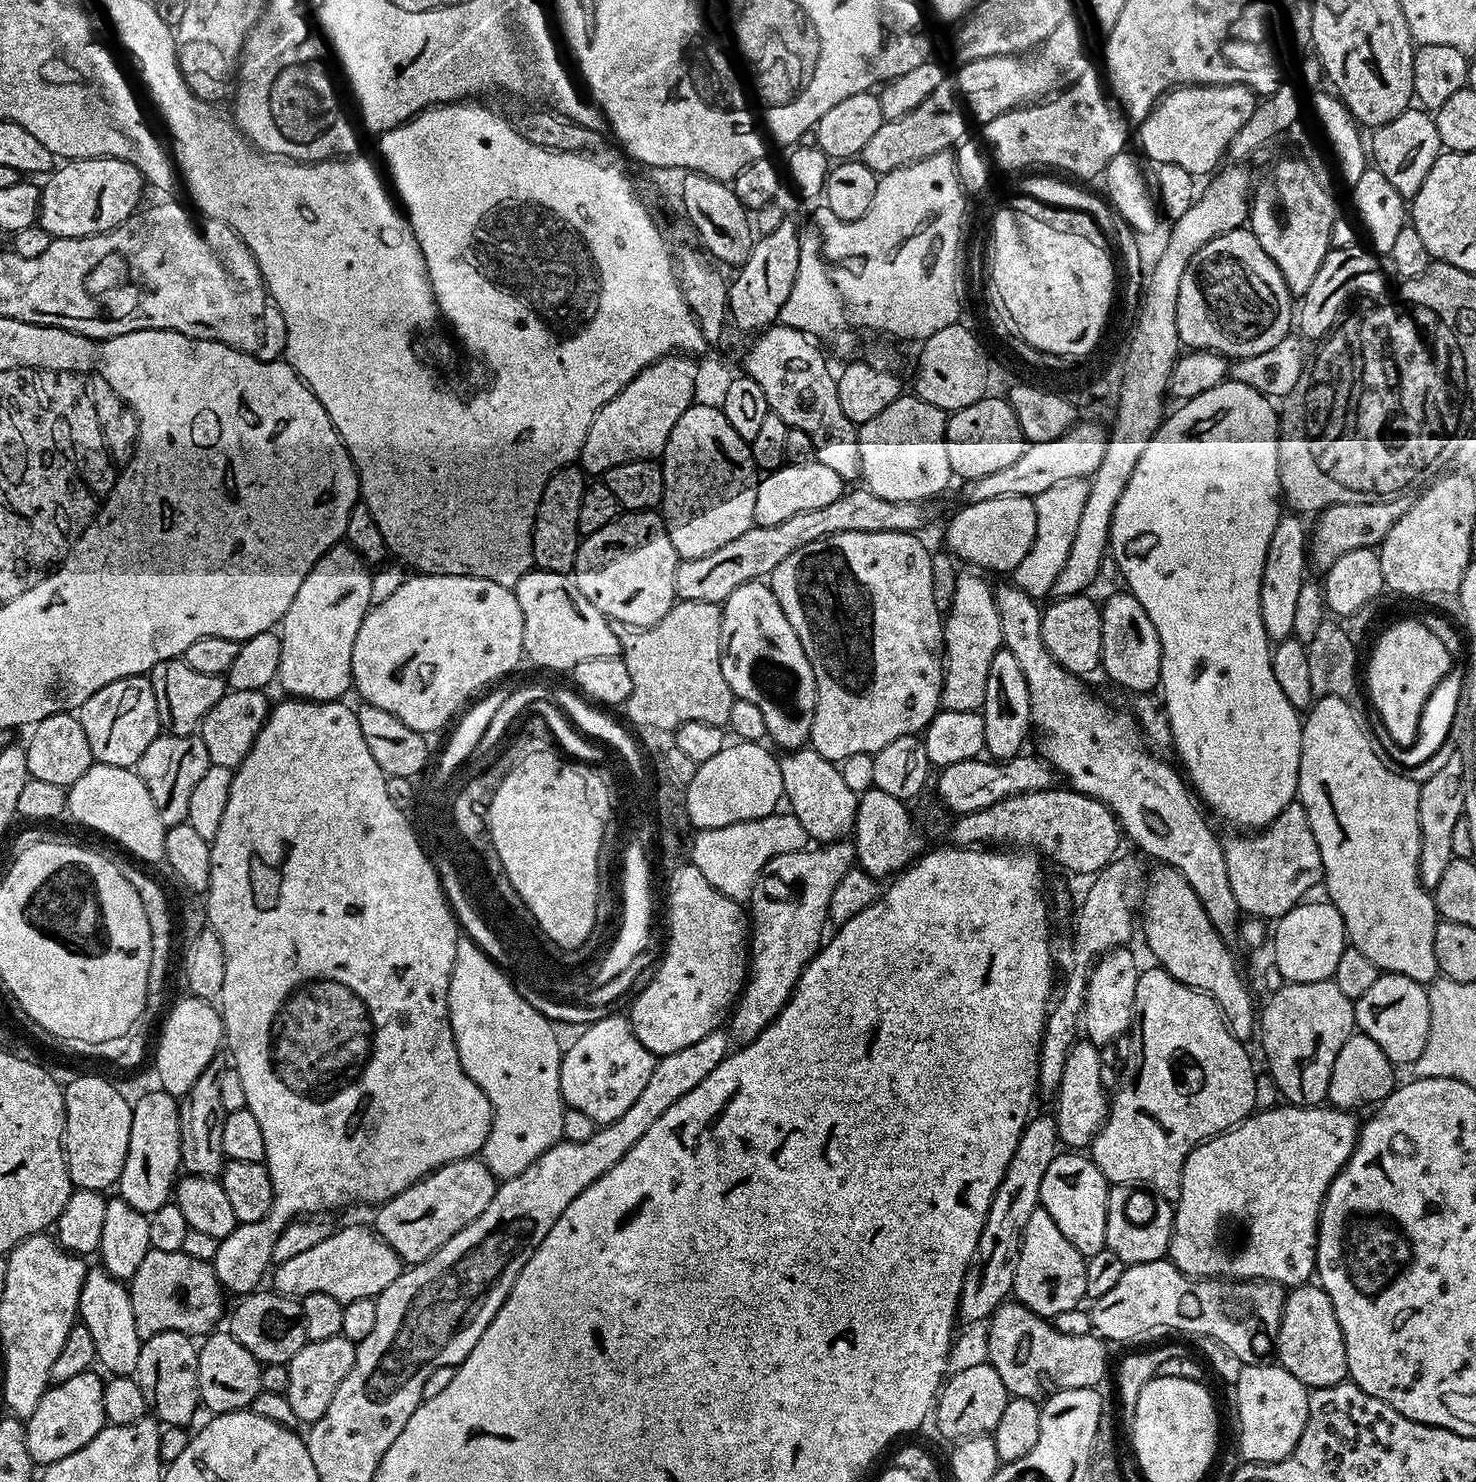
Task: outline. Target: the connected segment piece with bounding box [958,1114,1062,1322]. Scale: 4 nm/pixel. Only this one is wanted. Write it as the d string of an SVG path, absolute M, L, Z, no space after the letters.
M1033 1115L1020 1135L1018 1150L1014 1150L1014 1158L1010 1158L1010 1166L990 1202L982 1234L976 1243L976 1258L962 1282L958 1309L961 1321L988 1320L996 1308L1013 1295L1014 1274L1018 1270L1026 1221L1030 1219L1030 1214L1034 1214L1034 1210L1040 1207L1042 1178L1061 1148L1055 1115Z

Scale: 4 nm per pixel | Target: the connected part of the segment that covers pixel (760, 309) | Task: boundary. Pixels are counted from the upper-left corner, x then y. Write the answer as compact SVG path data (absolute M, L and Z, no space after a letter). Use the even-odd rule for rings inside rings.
M785 216L753 241L747 260L738 269L738 276L731 279L728 290L728 309L735 326L740 330L763 331L774 324L784 304L792 297L797 278L800 248L799 225ZM733 315L733 318L732 318Z

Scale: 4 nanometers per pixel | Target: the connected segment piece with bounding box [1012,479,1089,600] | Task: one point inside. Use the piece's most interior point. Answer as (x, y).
(1056, 512)

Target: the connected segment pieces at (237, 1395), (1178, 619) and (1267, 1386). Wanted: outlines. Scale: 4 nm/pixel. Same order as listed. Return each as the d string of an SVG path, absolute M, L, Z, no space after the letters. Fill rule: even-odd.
M227 1330L213 1331L203 1343L198 1348L200 1354L198 1358L198 1382L200 1383L200 1399L203 1407L205 1409L208 1407L209 1413L212 1414L239 1412L247 1409L262 1390L260 1386L260 1369L262 1367L260 1361L256 1360L254 1354L250 1354L250 1350L246 1350L246 1346L238 1343L232 1337L232 1333Z
M1228 378L1224 383L1198 394L1193 400L1183 401L1177 412L1169 411L1160 429L1152 435L1150 442L1146 442L1146 450L1142 450L1142 458L1138 458L1138 466L1134 466L1134 474L1130 474L1126 490L1122 490L1122 498L1118 498L1118 506L1114 506L1110 541L1111 559L1116 559L1116 564L1128 583L1125 584L1127 591L1131 592L1134 598L1138 598L1138 602L1142 602L1146 614L1150 614L1150 622L1154 622L1154 630L1158 630L1162 654L1162 695L1166 714L1170 718L1172 744L1184 763L1186 779L1194 789L1195 795L1205 805L1208 803L1226 823L1233 824L1236 827L1233 829L1236 830L1267 828L1274 818L1278 818L1278 814L1282 814L1282 810L1286 810L1288 804L1297 799L1296 787L1302 754L1302 716L1297 708L1290 706L1290 701L1287 700L1286 694L1282 694L1282 689L1278 687L1278 681L1274 678L1272 648L1266 634L1266 626L1262 626L1262 608L1258 598L1258 590L1262 590L1262 566L1265 565L1266 550L1270 546L1274 526L1278 526L1282 515L1278 474L1280 426L1277 409L1274 404L1272 408L1271 403L1273 404L1273 401L1265 393L1242 383L1238 378Z
M1276 1362L1241 1367L1234 1385L1236 1416L1240 1419L1240 1452L1253 1464L1277 1464L1298 1446L1308 1417L1308 1389ZM1272 1363L1272 1364L1268 1364Z

